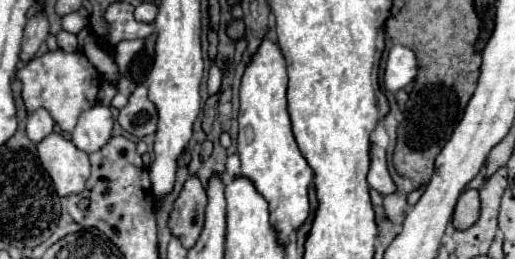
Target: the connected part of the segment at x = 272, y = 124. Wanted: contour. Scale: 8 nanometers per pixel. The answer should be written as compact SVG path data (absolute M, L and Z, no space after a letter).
M263 37L261 45L253 53L245 67L239 91L239 137L237 153L241 157L241 173L253 181L257 191L269 201L269 213L281 243L287 243L287 235L301 227L309 215L309 183L313 171L301 155L295 137L291 133L291 121L287 113L287 71L285 57L279 45L271 37Z

